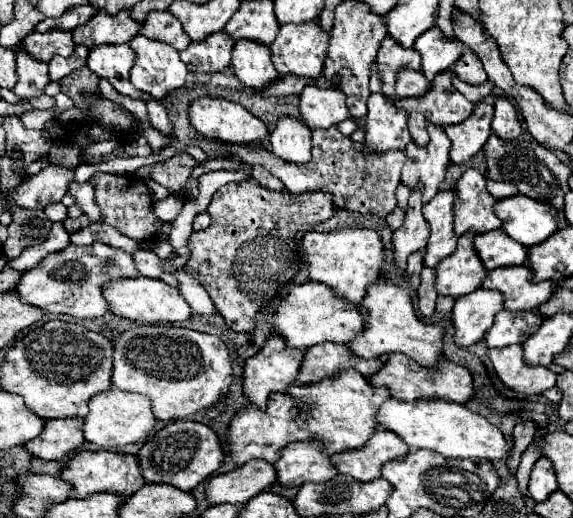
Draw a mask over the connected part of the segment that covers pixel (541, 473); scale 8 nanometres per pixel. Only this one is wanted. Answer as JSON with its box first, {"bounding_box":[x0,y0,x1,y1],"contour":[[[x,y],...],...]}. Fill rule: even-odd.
{"bounding_box":[529,456,557,502],"contour":[[[541,456],[533,470],[531,470],[531,480],[529,480],[529,496],[535,502],[545,500],[551,492],[555,492],[557,486],[557,476],[555,476],[555,468],[551,464],[551,460],[547,460],[545,456]]]}

